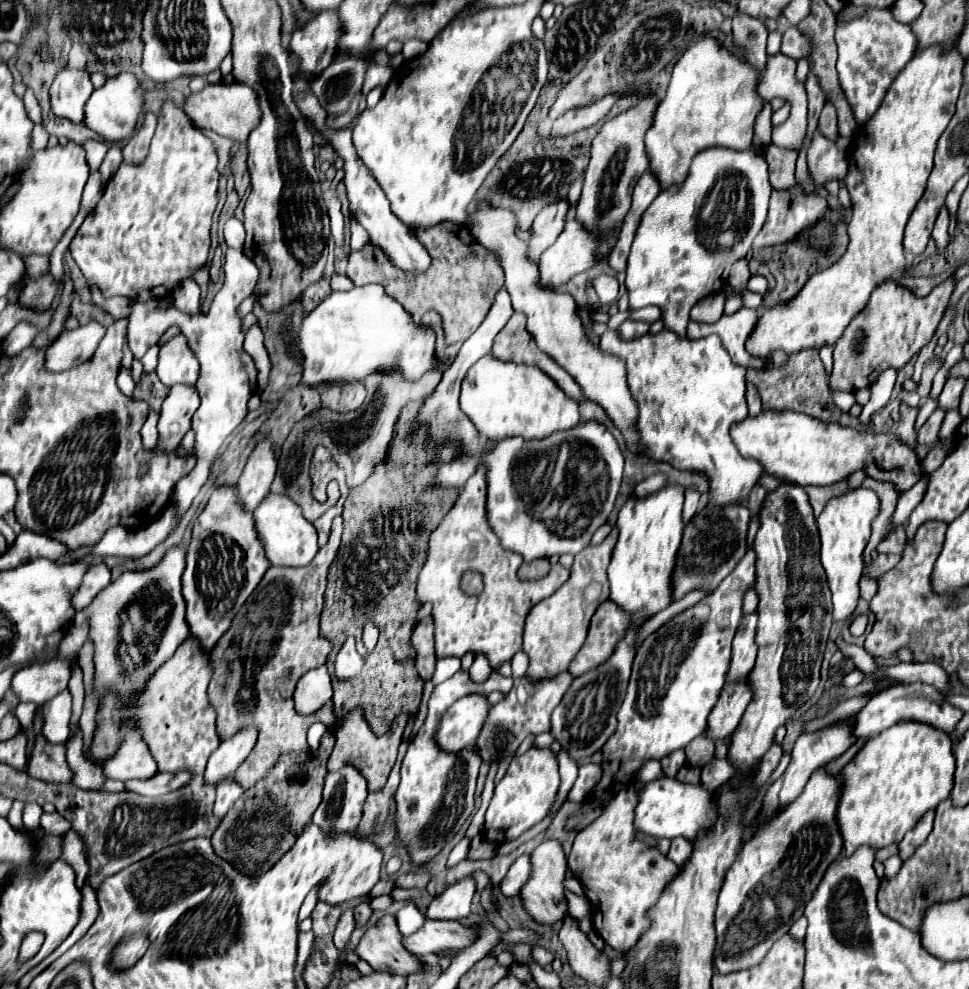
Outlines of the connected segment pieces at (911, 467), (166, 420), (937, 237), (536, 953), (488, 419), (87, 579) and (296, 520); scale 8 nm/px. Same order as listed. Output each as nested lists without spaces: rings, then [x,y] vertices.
[[[772,409],[772,411],[762,411],[756,417],[746,417],[730,427],[730,437],[742,457],[758,461],[768,475],[774,475],[774,477],[786,479],[786,481],[796,481],[802,487],[836,483],[836,481],[852,475],[860,467],[866,467],[866,473],[878,481],[892,481],[898,487],[898,491],[910,489],[922,477],[922,469],[920,469],[918,457],[914,453],[914,447],[898,441],[896,437],[864,433],[864,431],[858,431],[852,427],[842,427],[840,423],[824,423],[820,419],[808,417],[806,413],[796,413],[790,409],[786,409],[786,411]]]
[[[176,385],[170,389],[168,397],[164,399],[160,421],[158,421],[158,435],[160,441],[156,443],[154,451],[176,451],[182,437],[190,431],[190,419],[200,405],[200,397],[194,387]]]
[[[944,205],[936,217],[936,223],[934,223],[934,231],[932,231],[932,237],[936,241],[936,247],[944,247],[948,245],[948,221],[950,221],[950,213],[948,213],[948,207]]]
[[[532,947],[530,955],[532,955],[532,963],[536,963],[536,965],[550,964],[550,961],[556,958],[556,955],[554,953],[546,951],[544,947]]]
[[[492,353],[474,363],[462,379],[462,409],[472,417],[472,421],[476,421],[476,427],[482,433],[488,433],[488,437],[522,435],[536,439],[554,431],[572,429],[580,421],[576,401],[568,397],[542,369],[502,361]]]
[[[106,563],[92,565],[88,569],[88,573],[84,575],[80,589],[76,591],[76,597],[72,599],[72,605],[76,605],[76,611],[80,611],[84,605],[88,605],[96,597],[98,589],[104,589],[108,583],[110,583],[110,569],[106,567]]]
[[[270,493],[254,511],[256,531],[272,565],[308,565],[318,553],[318,535],[314,525],[302,515],[302,509],[284,495]]]

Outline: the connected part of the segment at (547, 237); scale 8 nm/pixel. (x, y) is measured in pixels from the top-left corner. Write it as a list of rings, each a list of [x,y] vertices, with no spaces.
[[[556,201],[544,207],[538,217],[534,219],[530,227],[530,239],[528,239],[528,259],[538,261],[540,255],[556,241],[556,237],[562,233],[568,213],[568,201]]]

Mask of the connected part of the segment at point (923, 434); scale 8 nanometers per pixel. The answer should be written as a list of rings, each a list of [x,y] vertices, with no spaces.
[[[936,409],[930,417],[928,417],[928,421],[920,427],[920,431],[918,431],[918,443],[920,445],[928,445],[928,443],[934,443],[936,439],[938,439],[938,429],[940,429],[940,423],[942,423],[942,419],[944,419],[944,411],[942,409]]]

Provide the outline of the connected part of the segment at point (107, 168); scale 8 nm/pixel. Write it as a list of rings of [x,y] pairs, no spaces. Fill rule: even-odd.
[[[112,146],[108,150],[101,166],[99,167],[102,179],[109,180],[110,177],[112,177],[112,174],[118,170],[122,161],[123,156],[121,148],[118,146]]]

